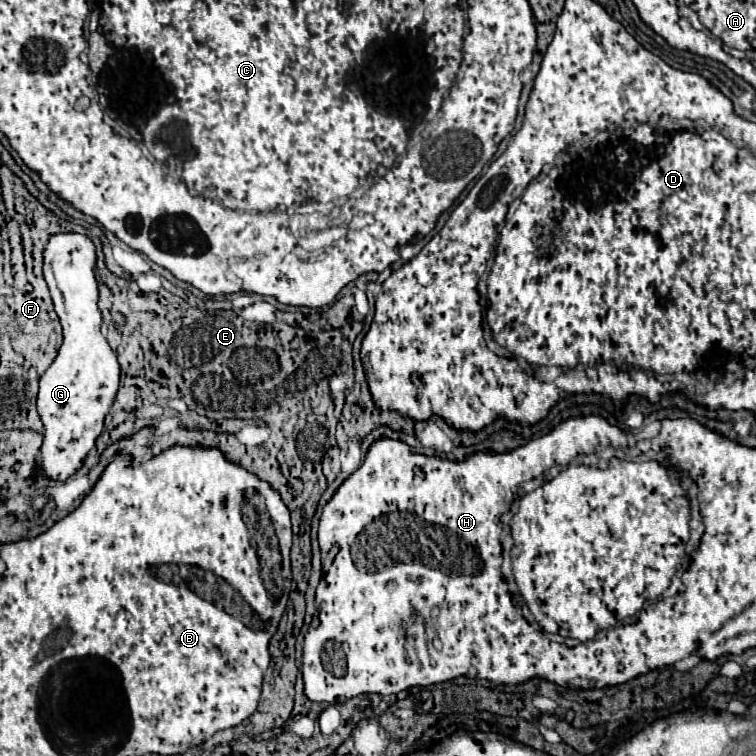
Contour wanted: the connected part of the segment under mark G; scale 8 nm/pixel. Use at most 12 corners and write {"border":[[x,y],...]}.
{"border":[[52,235],[44,279],[64,329],[40,377],[40,465],[80,469],[118,391],[100,333],[96,245]]}

